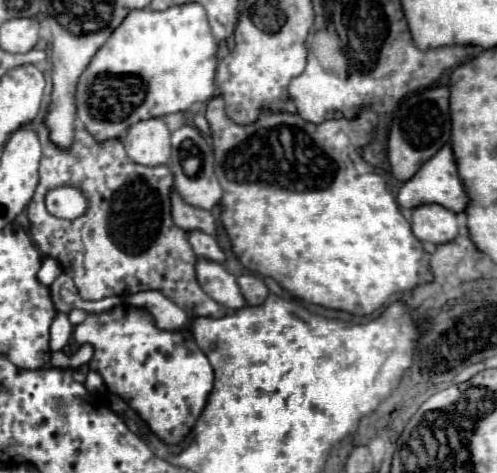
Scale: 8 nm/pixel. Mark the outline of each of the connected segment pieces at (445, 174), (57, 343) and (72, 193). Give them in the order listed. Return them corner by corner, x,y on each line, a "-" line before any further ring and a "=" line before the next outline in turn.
446,144
442,146
442,150
438,150
438,154
434,154
434,158
426,160
422,164
422,170
418,170
418,174
414,174
414,178
406,180
400,190
398,190
398,196
396,196
398,204
402,208
416,208
420,204
430,204
430,202
436,202
440,206
446,206
448,210
452,212
462,212
464,206
466,206
466,194
464,194
464,186
458,178
458,172
456,172
456,162
454,162
454,154
452,154
452,146
=
58,312
50,324
50,350
62,350
72,336
72,324
66,314
=
62,186
62,188
54,188
48,192
46,196
46,208
50,214
58,216
58,218
78,218
86,212
86,198
80,190
70,188
70,186

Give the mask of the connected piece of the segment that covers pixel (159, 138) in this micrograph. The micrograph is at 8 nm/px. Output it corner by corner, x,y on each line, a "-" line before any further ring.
150,118
134,124
124,140
130,160
144,166
160,166
170,158
170,130
162,118

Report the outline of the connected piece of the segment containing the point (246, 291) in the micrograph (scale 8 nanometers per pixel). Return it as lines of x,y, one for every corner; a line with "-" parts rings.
242,274
242,276
238,276
238,286
240,286
240,292
242,292
246,304
250,304
250,306
262,304
268,296
268,288
264,286
260,276

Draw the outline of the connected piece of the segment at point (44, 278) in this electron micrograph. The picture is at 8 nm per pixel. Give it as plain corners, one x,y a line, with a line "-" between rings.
44,258
44,262
42,262
36,278
38,278
40,284
50,286
60,274
62,274
62,266
58,266
58,262
54,258

